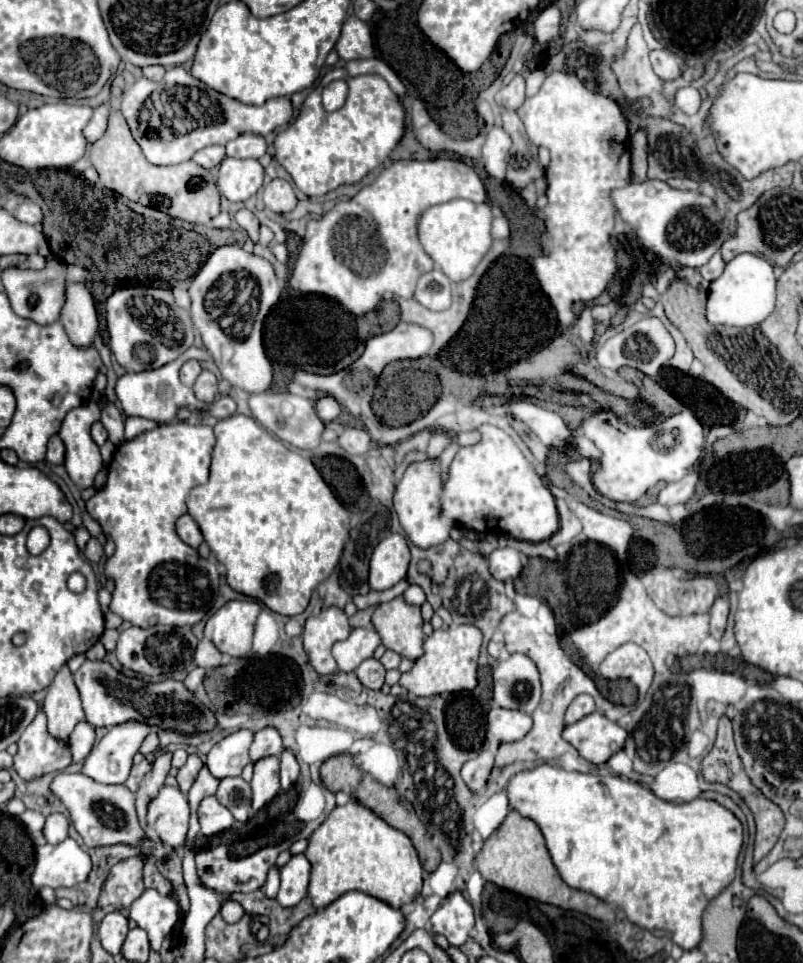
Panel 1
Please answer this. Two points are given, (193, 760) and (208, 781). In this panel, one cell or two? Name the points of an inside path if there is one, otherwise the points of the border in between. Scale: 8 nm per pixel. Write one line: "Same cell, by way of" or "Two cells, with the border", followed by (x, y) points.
Two cells, with the border (187, 795), (204, 765)

